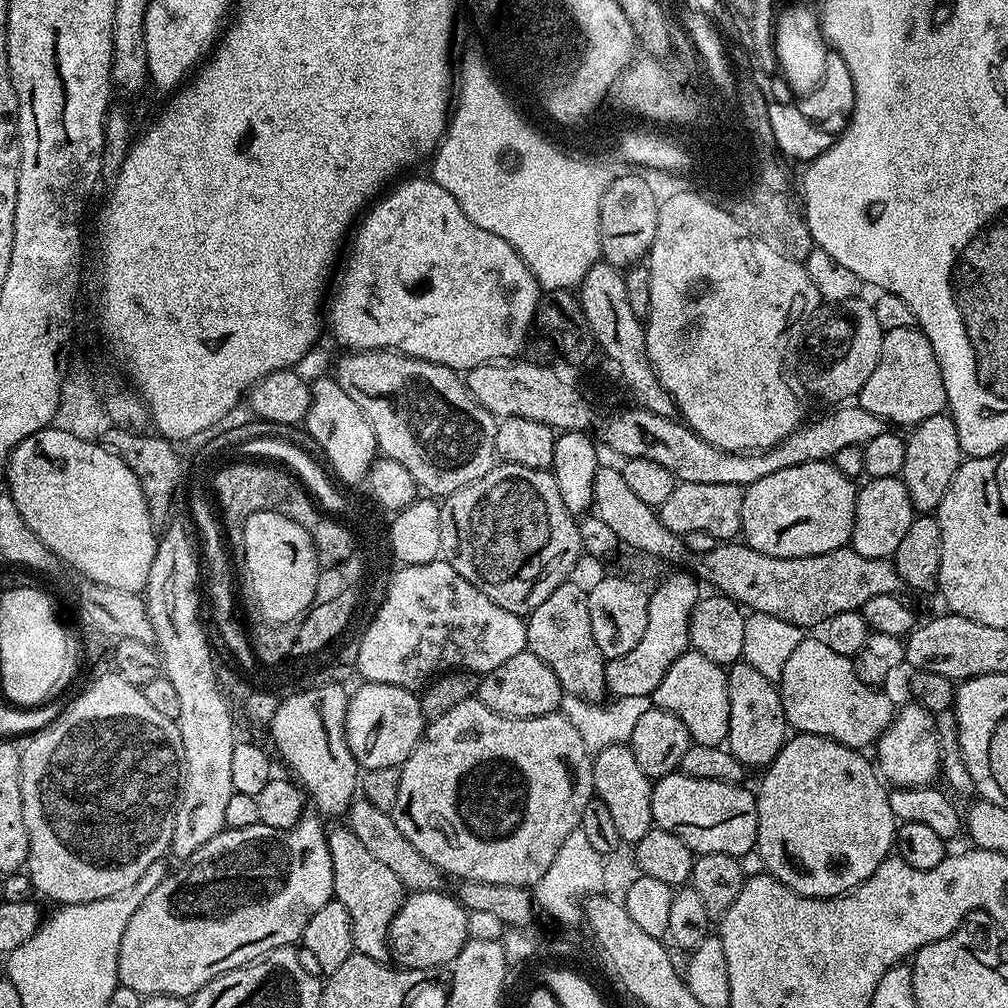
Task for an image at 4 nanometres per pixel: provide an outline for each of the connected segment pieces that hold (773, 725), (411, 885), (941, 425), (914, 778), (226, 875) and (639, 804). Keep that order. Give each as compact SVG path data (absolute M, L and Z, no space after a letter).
M737 662L727 669L728 689L730 690L730 730L728 731L728 739L726 747L730 754L734 754L734 758L738 758L738 762L744 764L745 769L763 770L774 762L774 758L782 750L785 740L790 735L788 719L782 710L782 698L780 697L780 689L770 679L766 678L761 671L754 669L745 662Z
M353 799L346 813L346 824L354 834L358 834L358 842L362 842L362 846L366 846L366 850L370 850L370 854L374 854L378 862L383 862L390 870L394 870L394 874L409 893L439 892L445 887L445 873L438 866L434 866L434 862L418 854L418 850L410 846L410 838L406 838L402 830L398 830L391 815L378 810L378 806L374 806L369 800Z
M941 414L934 418L926 418L915 425L911 432L912 436L907 437L906 462L902 479L912 499L913 509L920 514L932 514L940 507L942 498L962 463L958 430L951 415Z
M908 702L904 709L897 711L893 715L892 722L888 729L885 730L880 739L874 745L875 763L878 765L878 771L889 785L897 788L926 788L933 783L932 780L941 775L940 761L940 740L939 734L936 732L937 717L926 711L921 704Z
M312 814L305 815L304 819L286 830L278 830L274 826L266 826L261 823L245 828L225 828L214 838L210 838L210 842L206 842L206 846L202 846L193 856L188 857L186 863L180 866L177 872L176 869L169 871L164 880L158 882L158 886L154 886L154 891L151 894L146 894L142 906L138 906L138 910L134 910L130 922L126 922L126 934L122 934L122 946L118 946L118 978L120 984L145 998L149 996L183 996L190 998L198 990L202 990L202 986L206 986L214 977L240 968L243 964L251 964L253 960L268 955L276 948L295 945L303 937L306 922L310 922L310 918L314 918L314 914L318 914L318 910L322 910L322 906L326 906L326 902L334 899L333 890L334 870L330 862L326 827L324 828L323 822L318 817L312 816Z
M628 744L606 746L606 750L592 756L592 787L595 795L610 809L610 818L614 821L621 841L625 845L636 845L650 829L652 823L652 786L653 777L648 776L638 766Z

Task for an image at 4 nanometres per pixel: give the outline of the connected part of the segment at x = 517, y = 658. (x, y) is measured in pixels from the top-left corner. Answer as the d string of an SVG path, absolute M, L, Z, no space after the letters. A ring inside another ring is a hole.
M527 650L514 654L514 658L502 662L502 666L483 673L479 680L480 701L499 716L514 716L518 720L545 716L557 711L560 707L560 699L566 694L554 670L550 670L550 666L542 662L542 658Z

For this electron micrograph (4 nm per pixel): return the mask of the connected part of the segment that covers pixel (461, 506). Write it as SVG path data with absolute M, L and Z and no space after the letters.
M497 463L482 479L462 486L456 492L451 492L443 501L440 518L441 521L446 522L447 527L449 524L456 532L456 557L451 557L450 560L454 570L458 570L458 574L462 574L462 578L466 578L466 582L470 582L478 590L482 590L482 594L486 594L486 598L490 598L495 604L502 606L502 610L507 612L527 614L533 612L538 606L542 606L542 602L546 602L546 598L550 598L550 594L554 594L554 590L558 590L558 586L573 575L572 571L575 570L580 556L582 557L579 523L574 519L572 513L566 510L566 506L562 502L562 494L558 494L558 482L552 477L551 471L547 468Z

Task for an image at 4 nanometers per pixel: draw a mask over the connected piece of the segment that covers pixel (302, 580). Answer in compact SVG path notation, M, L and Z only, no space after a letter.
M255 512L250 514L244 523L243 544L244 568L250 576L252 593L258 598L258 606L266 614L266 618L288 620L288 616L296 616L296 612L301 612L304 604L312 600L312 584L320 584L319 576L322 569L316 561L316 551L310 534L306 534L306 530L298 526L298 522L277 512Z

